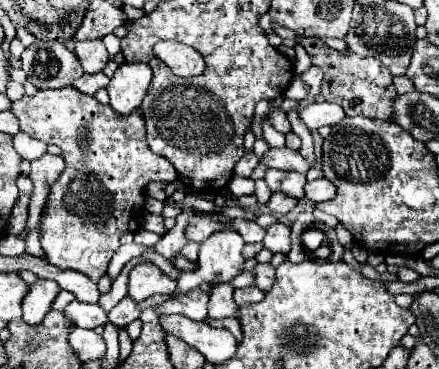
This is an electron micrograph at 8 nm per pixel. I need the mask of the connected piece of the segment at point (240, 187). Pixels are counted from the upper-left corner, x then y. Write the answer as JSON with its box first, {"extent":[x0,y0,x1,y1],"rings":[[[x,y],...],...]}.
{"extent":[226,175,254,197],"rings":[[[234,175],[232,181],[226,185],[226,189],[228,189],[232,195],[236,195],[236,197],[240,197],[240,195],[254,195],[254,181],[248,179],[248,177],[238,177],[238,175]]]}

